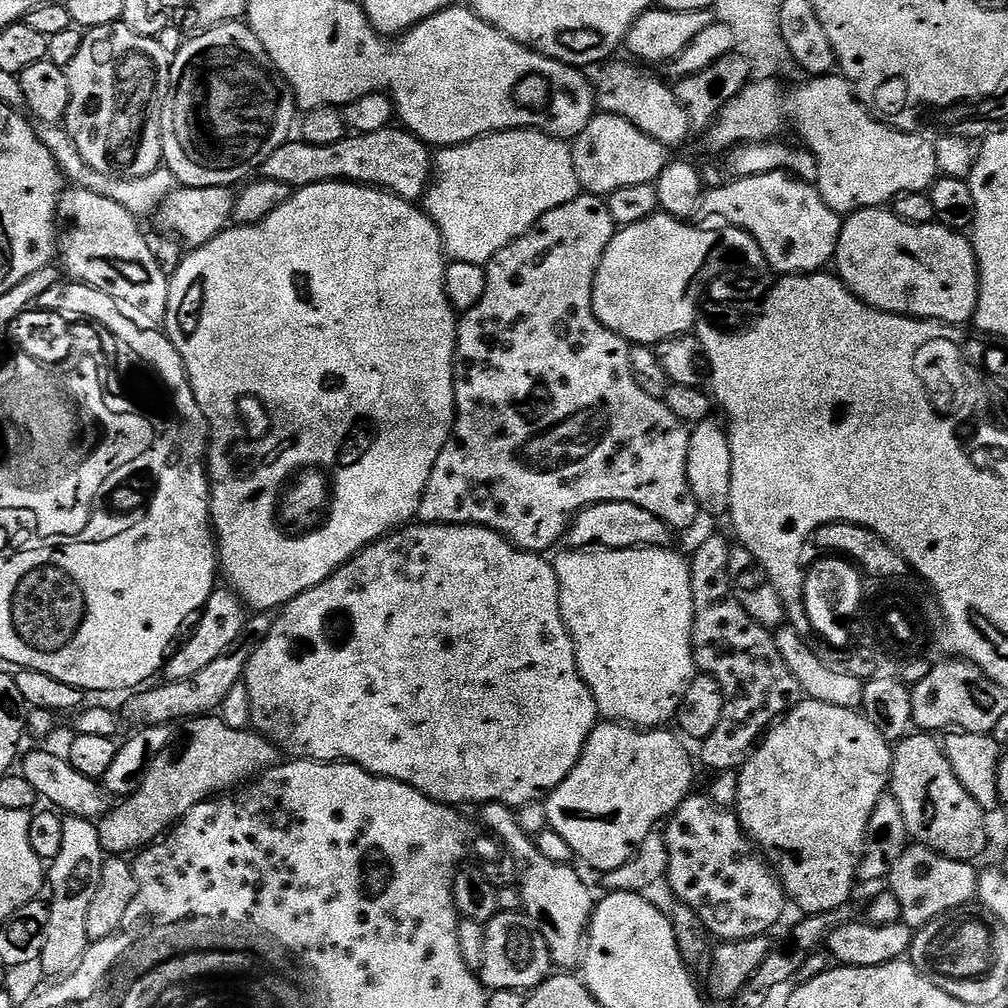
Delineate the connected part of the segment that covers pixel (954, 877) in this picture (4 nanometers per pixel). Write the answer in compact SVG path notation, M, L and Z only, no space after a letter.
M910 846L894 862L886 877L887 887L901 903L903 923L913 930L926 927L931 920L971 905L977 899L977 877L971 863L952 860L930 848Z

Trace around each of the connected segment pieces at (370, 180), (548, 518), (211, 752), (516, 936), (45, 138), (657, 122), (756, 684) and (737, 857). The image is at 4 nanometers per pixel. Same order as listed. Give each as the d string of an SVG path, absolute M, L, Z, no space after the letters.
M389 126L374 130L374 134L345 134L330 146L306 144L300 138L289 139L266 158L258 172L263 179L286 182L294 190L331 180L346 180L349 184L367 184L393 192L404 200L420 202L434 175L434 156L423 140L403 127Z
M581 194L575 196L570 202L566 202L566 206L558 206L554 210L542 214L542 218L538 218L538 222L529 232L522 234L522 238L510 242L510 246L498 250L498 254L494 254L492 261L487 264L486 294L482 294L482 302L478 302L478 306L474 306L470 311L463 313L458 320L458 327L456 329L456 425L452 427L452 436L446 442L446 446L442 446L442 454L438 454L438 462L434 462L434 470L430 470L430 482L426 482L426 490L422 494L422 502L420 503L418 513L419 523L476 524L479 528L494 530L499 536L503 536L505 540L510 541L511 544L516 545L517 548L521 548L524 552L544 554L547 553L547 548L554 547L559 540L561 543L567 537L568 525L571 524L572 517L583 508L588 508L592 504L601 504L602 502L634 502L634 506L642 506L642 510L650 510L650 514L658 514L658 518L662 518L662 522L666 522L674 530L690 527L695 522L696 516L699 517L701 515L701 510L696 504L694 494L690 490L690 482L686 478L689 425L683 424L678 418L674 418L674 414L670 414L670 410L666 407L663 400L650 398L650 394L646 394L646 390L642 390L642 386L638 386L638 382L634 382L634 370L630 370L629 341L623 340L621 336L611 332L594 314L594 306L592 305L594 278L596 277L598 266L602 262L602 254L606 254L606 246L610 246L612 237L616 235L617 231L618 225L610 218L607 199L591 194Z
M205 714L188 719L183 721L181 728L184 729L181 732L179 729L178 738L173 739L168 748L162 750L162 754L158 754L150 762L142 778L142 786L138 786L136 793L123 797L117 803L120 804L117 808L116 805L109 807L108 811L99 817L101 845L108 856L127 857L128 852L139 853L179 824L182 817L194 810L194 806L198 806L204 800L213 799L217 794L227 793L281 763L281 753L271 740L267 740L255 730L226 726L226 722L222 722L219 715Z
M523 911L496 913L496 917L484 929L484 953L479 970L480 983L492 992L518 992L536 988L549 976L553 975L552 955L546 946L546 938L536 929L531 918Z
M37 123L34 131L38 139L46 146L46 150L50 150L54 162L58 162L58 166L63 170L65 177L75 187L85 188L94 194L110 198L110 202L118 202L118 206L123 206L125 210L130 210L130 214L137 218L151 217L156 209L159 208L161 202L178 186L176 175L166 166L161 166L158 170L154 170L154 174L145 174L143 178L116 180L113 176L98 174L98 170L93 170L90 166L86 166L86 162L82 162L82 154L78 154L70 134L64 127L55 124Z
M608 62L599 69L600 77L595 77L594 87L596 89L596 106L601 113L617 115L630 122L638 130L642 130L650 138L654 138L658 142L669 146L675 146L683 142L687 136L690 136L692 127L686 118L686 110L682 110L682 106L678 102L675 91L671 87L668 88L656 76L651 76L643 67L637 66L635 63L628 64L612 64L616 62Z
M708 536L690 556L692 570L692 653L697 669L711 674L724 691L724 709L718 726L699 745L698 760L716 772L743 768L758 741L802 699L798 678L778 654L776 637L763 628L732 593L728 563L733 545L724 536Z
M689 794L688 797L680 803L678 810L672 813L670 819L667 821L666 831L664 832L664 841L666 842L666 850L668 851L668 874L666 877L666 884L672 887L672 892L676 895L675 899L679 901L679 903L690 906L695 910L698 914L698 918L702 918L705 928L708 929L709 933L711 933L717 941L748 940L755 938L755 936L763 936L771 933L771 928L784 916L784 904L786 905L784 887L780 885L780 880L766 863L756 845L749 840L743 828L740 827L740 820L736 817L735 811L728 809L727 812L726 809L719 808L710 797L696 795L697 794Z

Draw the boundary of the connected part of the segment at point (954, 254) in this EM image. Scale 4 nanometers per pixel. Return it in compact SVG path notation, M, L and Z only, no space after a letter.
M887 207L863 208L860 212L852 213L840 225L840 237L834 257L834 268L840 279L844 281L845 286L863 304L868 304L871 308L877 308L883 312L893 312L895 316L915 316L917 320L935 320L945 326L964 326L967 320L969 323L975 317L978 294L980 293L980 271L976 265L976 252L972 248L971 239L964 232L955 232L942 223L907 224L905 220L896 216L895 211L889 210Z

